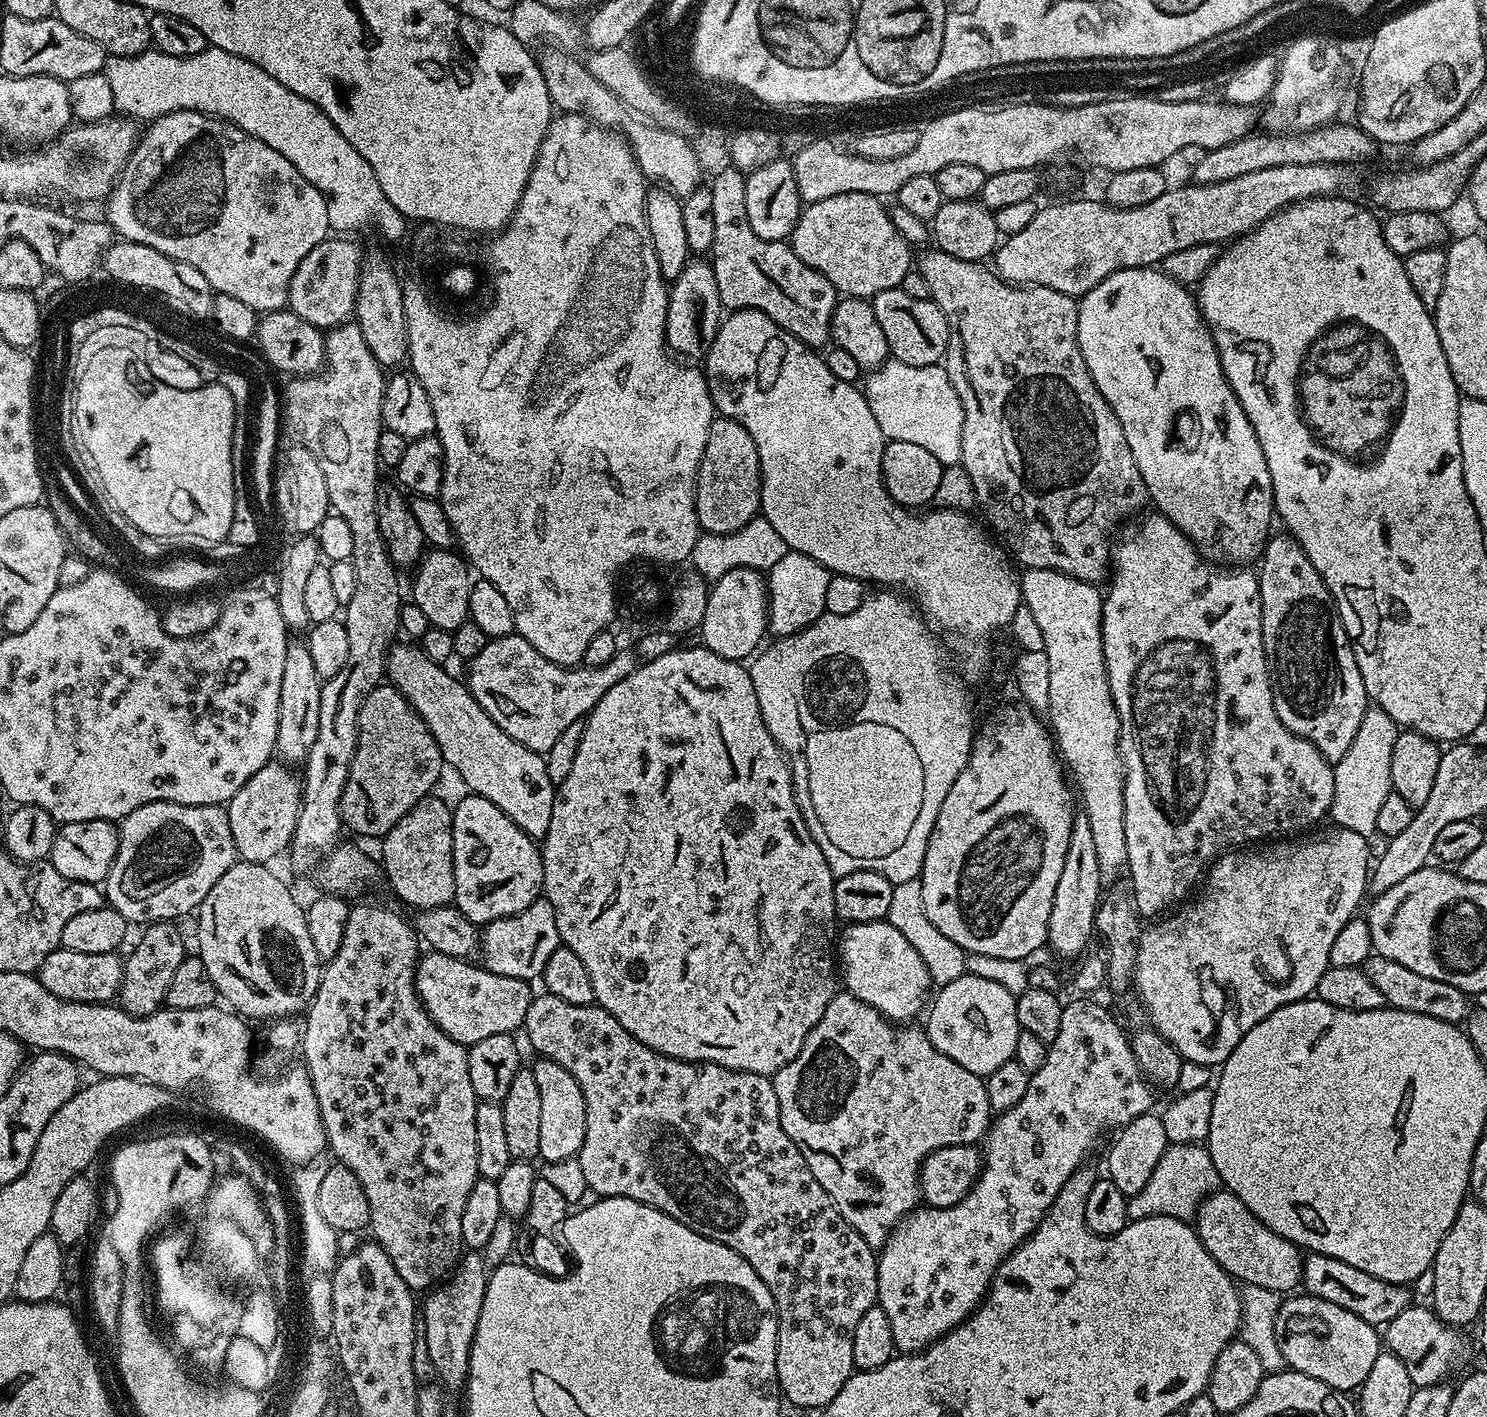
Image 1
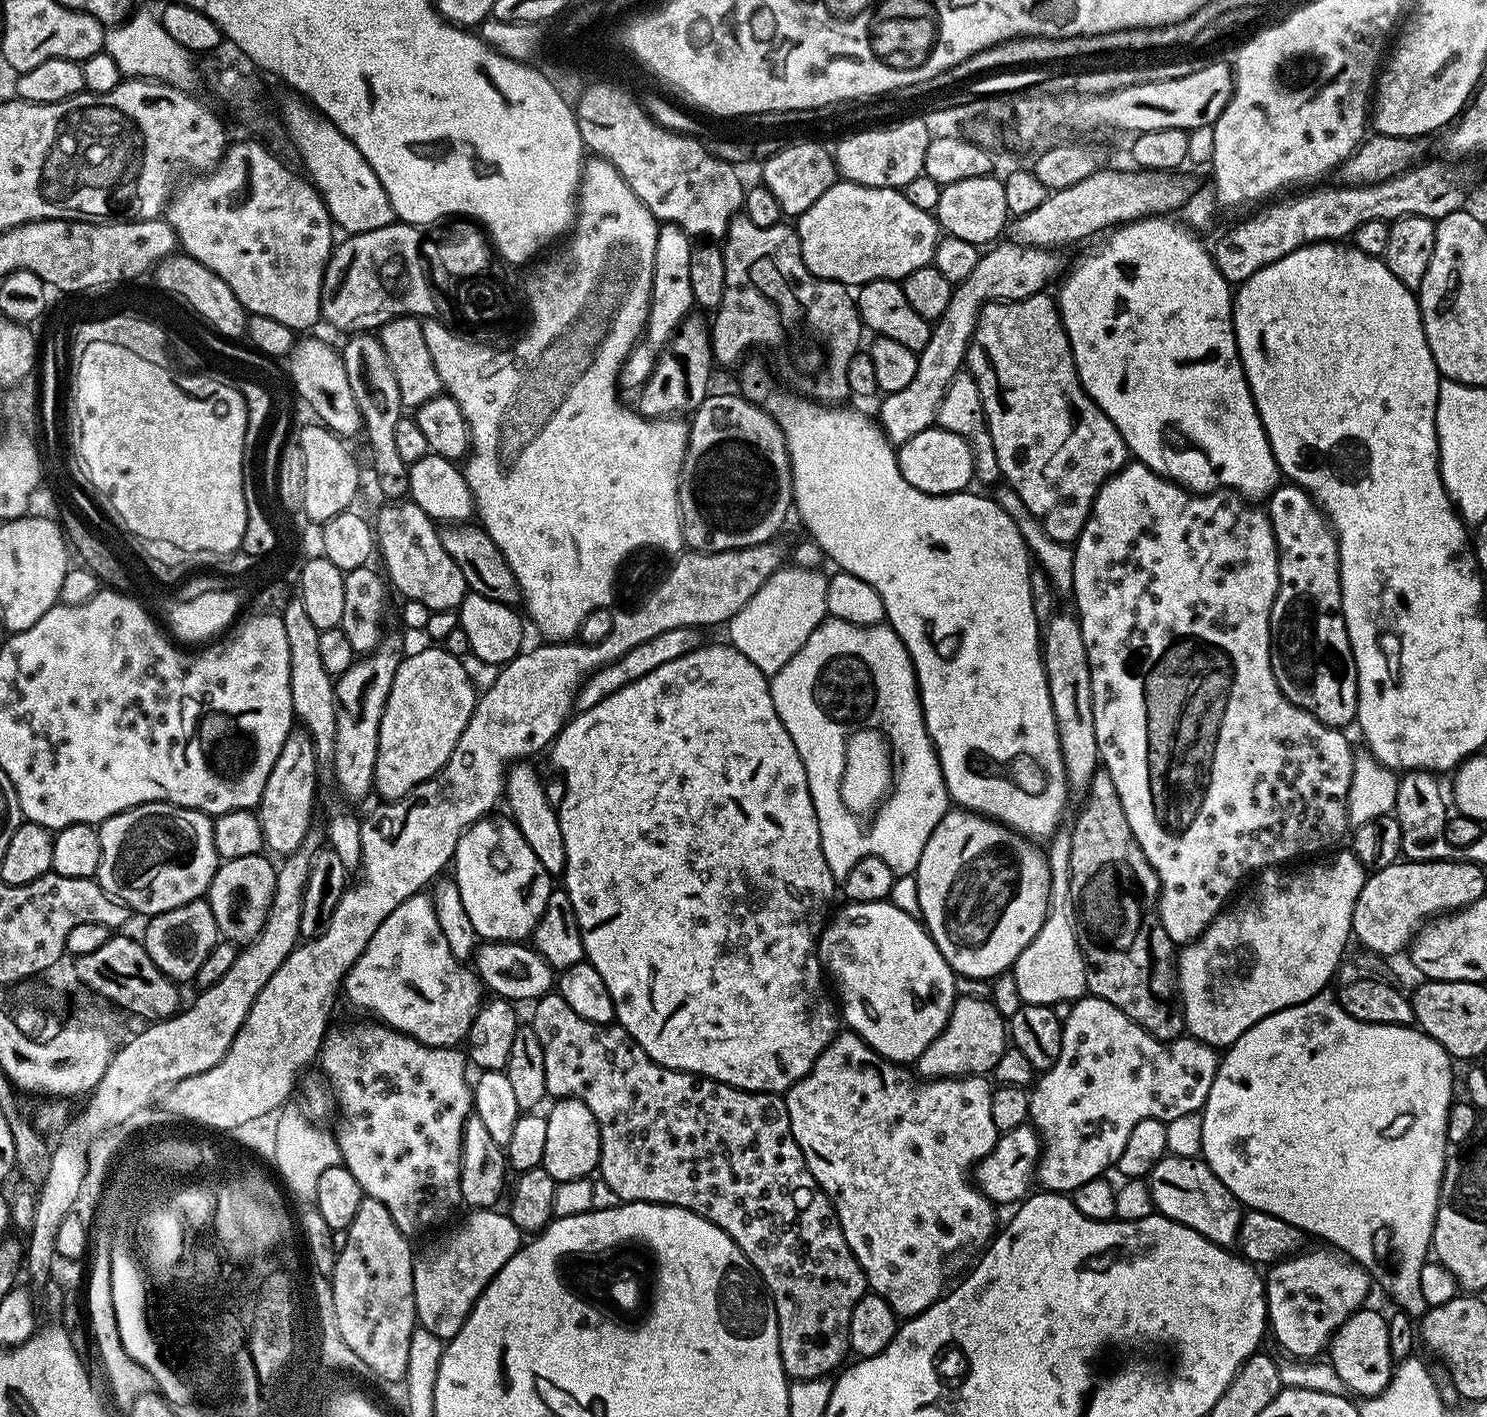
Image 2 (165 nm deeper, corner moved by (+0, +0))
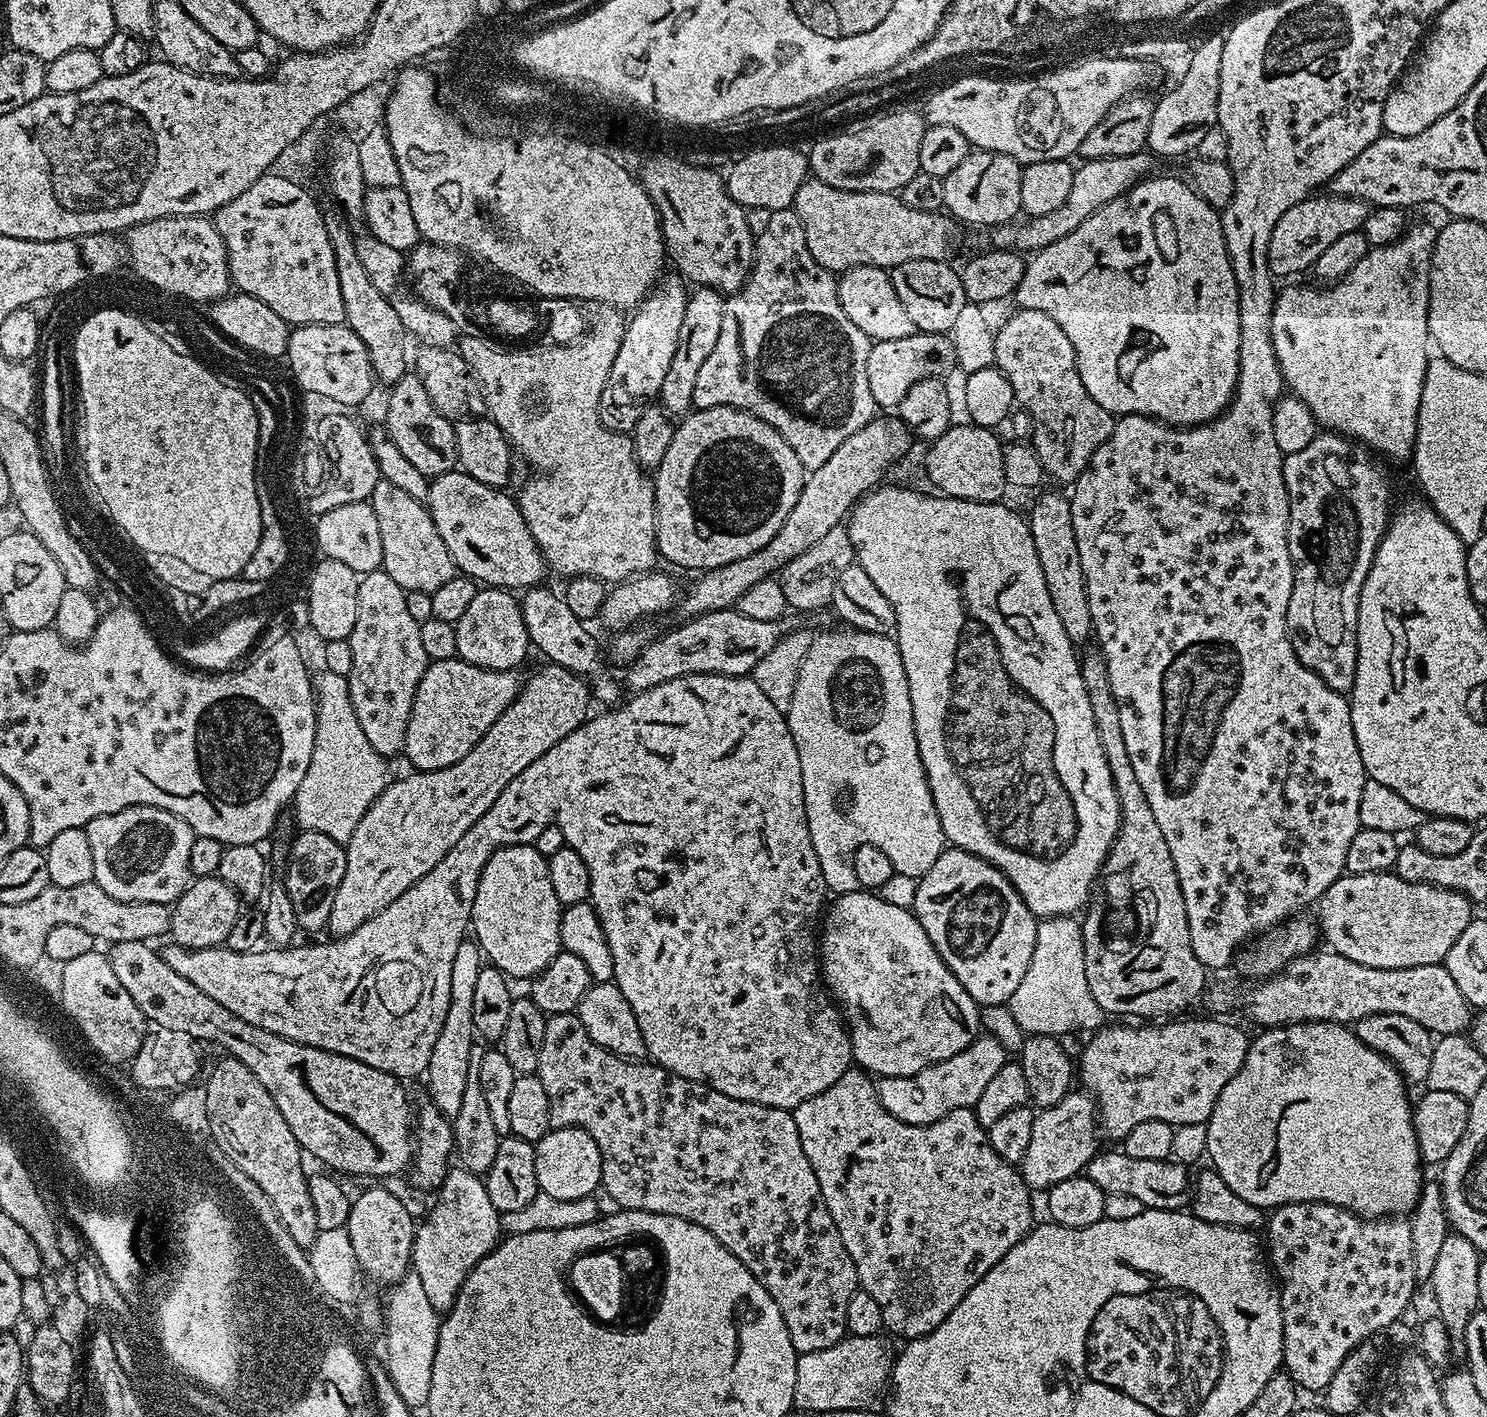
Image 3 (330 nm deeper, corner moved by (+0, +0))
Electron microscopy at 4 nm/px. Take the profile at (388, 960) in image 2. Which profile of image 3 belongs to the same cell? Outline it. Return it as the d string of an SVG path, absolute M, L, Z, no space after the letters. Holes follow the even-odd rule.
M718 672L686 674L678 678L670 678L670 682L662 682L650 690L638 692L629 695L629 697L628 701L625 699L623 702L604 710L601 716L593 715L585 720L578 730L566 734L566 738L562 738L562 742L550 746L550 750L546 750L546 754L542 754L542 758L530 762L530 766L526 766L526 770L522 770L522 774L518 774L518 778L514 778L506 786L505 790L502 790L502 794L495 799L494 806L490 806L490 810L486 810L486 814L468 831L468 835L458 838L458 846L454 850L450 850L450 854L446 854L446 858L442 858L442 862L438 862L438 866L434 866L434 870L430 870L430 874L426 874L418 882L414 882L414 886L410 886L410 890L406 890L406 894L394 898L394 902L390 902L390 906L386 906L381 912L374 914L374 918L370 918L370 922L362 922L362 926L358 926L358 930L354 930L354 934L346 934L339 938L329 939L327 941L329 944L308 944L305 948L296 948L297 946L268 946L255 952L231 952L227 946L219 948L184 948L180 944L168 942L165 943L165 948L162 948L166 966L170 966L170 970L176 971L177 974L182 974L182 978L186 978L186 982L194 982L194 986L198 986L198 990L202 990L202 994L207 994L210 998L214 998L214 1002L218 1002L218 1006L226 1006L226 1010L230 1010L230 1014L238 1014L238 1018L242 1018L242 1022L250 1022L250 1026L262 1026L262 1030L270 1030L270 1034L278 1034L287 1040L321 1048L334 1054L342 1054L346 1058L354 1058L358 1062L366 1062L366 1066L374 1066L374 1070L382 1070L386 1074L397 1078L405 1078L404 1076L423 1077L428 1070L430 1050L434 1050L434 1042L438 1042L438 1034L442 1031L442 1022L446 1018L446 1010L450 1002L450 966L454 966L454 954L458 954L458 946L466 939L466 933L469 931L472 922L474 894L478 890L480 871L484 869L484 864L489 860L490 855L496 852L498 848L505 848L508 845L533 845L538 831L537 816L540 822L544 824L555 823L562 828L567 847L575 850L582 858L582 862L586 862L586 870L590 870L590 882L592 883L590 886L590 903L600 918L600 925L606 934L606 940L614 958L612 979L618 986L618 990L622 990L626 1002L630 1002L630 1010L634 1010L634 1018L638 1022L638 1030L642 1030L645 1053L655 1063L662 1065L666 1070L670 1070L682 1078L710 1086L730 1098L754 1102L762 1106L774 1106L775 1108L791 1110L802 1102L806 1102L806 1098L814 1098L814 1094L822 1094L822 1090L834 1086L834 1082L838 1082L838 1078L842 1078L842 1074L846 1074L848 1069L853 1067L852 1038L846 1031L846 1021L841 1009L834 1003L833 997L822 979L822 968L818 963L817 928L818 921L822 916L822 909L825 907L824 895L826 895L826 889L822 878L822 866L818 866L818 854L814 854L814 842L810 842L810 826L806 818L806 802L804 801L804 791L802 790L802 762L798 762L798 746L794 746L794 738L790 734L790 726L785 713L780 712L778 706L774 706L774 702L770 702L770 698L766 698L766 694L762 694L762 690L758 687L758 682L754 682L751 675L722 676Z

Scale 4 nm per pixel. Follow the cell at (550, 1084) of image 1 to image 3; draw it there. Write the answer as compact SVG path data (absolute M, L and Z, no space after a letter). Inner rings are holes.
M552 1128L541 1140L535 1141L536 1157L534 1174L538 1178L538 1189L554 1198L586 1198L593 1195L602 1184L602 1154L598 1142L581 1128Z

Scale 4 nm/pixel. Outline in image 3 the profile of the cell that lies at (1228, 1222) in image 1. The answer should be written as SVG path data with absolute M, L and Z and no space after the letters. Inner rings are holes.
M1123 1150L1116 1152L1097 1151L1096 1157L1089 1162L1086 1174L1094 1186L1098 1186L1107 1195L1131 1194L1138 1198L1145 1208L1166 1208L1180 1210L1190 1200L1190 1172L1185 1165L1177 1164L1169 1158L1158 1162L1149 1162L1143 1158L1130 1158Z

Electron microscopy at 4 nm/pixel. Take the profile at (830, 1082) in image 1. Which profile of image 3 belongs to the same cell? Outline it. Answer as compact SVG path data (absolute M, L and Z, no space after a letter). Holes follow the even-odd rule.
M853 1066L846 1074L842 1074L842 1078L838 1078L838 1082L834 1082L834 1086L822 1090L822 1094L814 1094L814 1098L806 1098L806 1102L791 1109L791 1113L794 1126L798 1126L798 1138L802 1138L802 1150L806 1150L810 1166L814 1166L814 1178L818 1178L826 1210L830 1210L830 1218L834 1218L834 1226L838 1226L838 1234L842 1234L842 1246L846 1246L846 1254L850 1254L856 1267L859 1287L866 1294L870 1294L874 1302L878 1302L882 1310L884 1327L893 1337L928 1336L935 1328L942 1326L942 1322L946 1322L946 1314L950 1314L950 1310L954 1310L954 1306L958 1306L958 1302L966 1298L968 1291L1034 1227L1033 1189L1028 1187L1023 1175L1013 1165L998 1158L994 1146L990 1146L987 1128L980 1125L975 1111L971 1108L950 1110L950 1114L946 1114L946 1118L938 1118L938 1122L907 1124L894 1118L894 1114L884 1109L876 1093L873 1077L859 1067Z

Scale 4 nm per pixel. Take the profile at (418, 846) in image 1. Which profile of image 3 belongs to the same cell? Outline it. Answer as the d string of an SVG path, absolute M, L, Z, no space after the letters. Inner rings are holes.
M466 938L458 946L458 954L454 954L454 966L450 966L450 1002L446 1010L446 1018L442 1022L442 1031L438 1034L438 1042L434 1042L434 1050L430 1050L430 1062L426 1073L430 1103L443 1116L449 1118L458 1114L462 1106L462 1093L466 1090L466 1074L470 1074L470 1050L477 1039L474 1026L474 989L480 969L485 967L486 960L475 939Z

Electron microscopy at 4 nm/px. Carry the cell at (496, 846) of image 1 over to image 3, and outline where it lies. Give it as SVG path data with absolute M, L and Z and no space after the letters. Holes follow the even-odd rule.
M531 844L508 845L490 855L480 871L470 928L491 967L524 981L544 972L562 950L561 922L562 905L550 882L547 859L538 849Z

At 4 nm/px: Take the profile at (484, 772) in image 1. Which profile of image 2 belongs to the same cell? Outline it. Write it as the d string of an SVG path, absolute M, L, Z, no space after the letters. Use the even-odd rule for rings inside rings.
M516 762L509 767L504 777L504 796L511 819L514 821L516 829L526 838L526 846L534 850L538 862L546 866L546 870L553 878L560 878L568 868L568 841L566 839L566 828L556 815L557 809L552 808L546 802L544 793L545 781L540 780L540 776L531 768L531 763Z

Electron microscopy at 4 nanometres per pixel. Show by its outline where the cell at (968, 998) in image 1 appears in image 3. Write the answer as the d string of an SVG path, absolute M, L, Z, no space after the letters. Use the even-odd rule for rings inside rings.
M981 1034L974 1043L966 1046L966 1050L962 1050L962 1054L954 1054L954 1058L926 1066L918 1070L918 1074L879 1077L875 1081L876 1093L884 1109L902 1122L938 1122L938 1118L946 1118L950 1110L975 1109L984 1087L1005 1063L1006 1053L1002 1045L993 1036Z

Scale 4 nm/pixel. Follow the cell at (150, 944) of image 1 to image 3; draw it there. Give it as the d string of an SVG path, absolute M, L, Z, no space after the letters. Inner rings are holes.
M219 875L193 879L179 898L171 905L171 943L184 948L219 948L225 943L234 927L234 918L242 911L242 901L236 891L221 880Z

